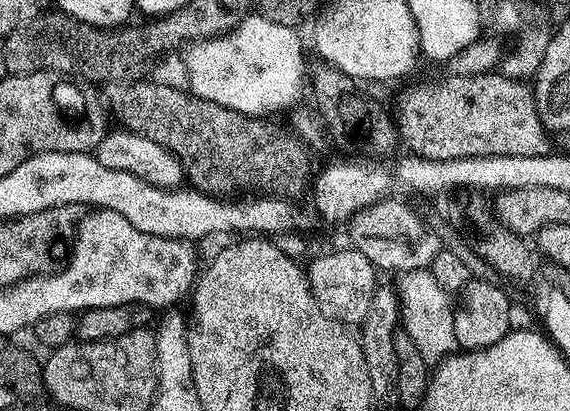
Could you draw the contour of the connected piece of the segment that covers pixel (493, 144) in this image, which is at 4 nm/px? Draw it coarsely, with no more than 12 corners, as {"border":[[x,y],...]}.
{"border":[[503,72],[416,86],[396,125],[428,160],[544,156],[533,89]]}

